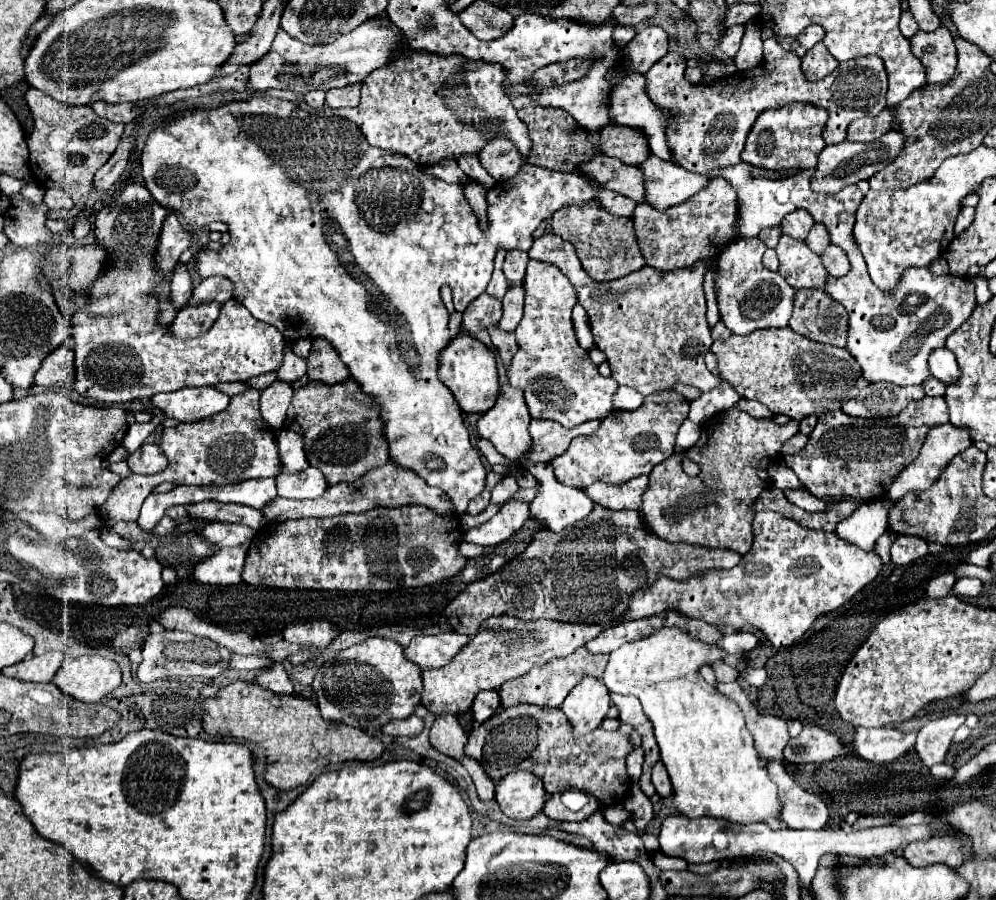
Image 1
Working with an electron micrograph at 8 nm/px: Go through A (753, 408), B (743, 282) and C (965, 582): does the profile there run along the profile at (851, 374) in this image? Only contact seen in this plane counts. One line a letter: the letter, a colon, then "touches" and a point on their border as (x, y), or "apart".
A: touches (760, 403)
B: touches (759, 329)
C: apart

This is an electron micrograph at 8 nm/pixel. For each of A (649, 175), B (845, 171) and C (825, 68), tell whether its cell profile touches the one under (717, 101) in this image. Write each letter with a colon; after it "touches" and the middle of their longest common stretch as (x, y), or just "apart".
A: touches (688, 170)
B: touches (836, 143)
C: touches (817, 79)

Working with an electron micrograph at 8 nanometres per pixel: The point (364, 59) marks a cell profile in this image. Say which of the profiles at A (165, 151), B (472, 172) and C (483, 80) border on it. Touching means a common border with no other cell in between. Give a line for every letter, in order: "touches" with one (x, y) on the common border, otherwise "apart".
A: touches (235, 101)
B: apart
C: touches (375, 69)

